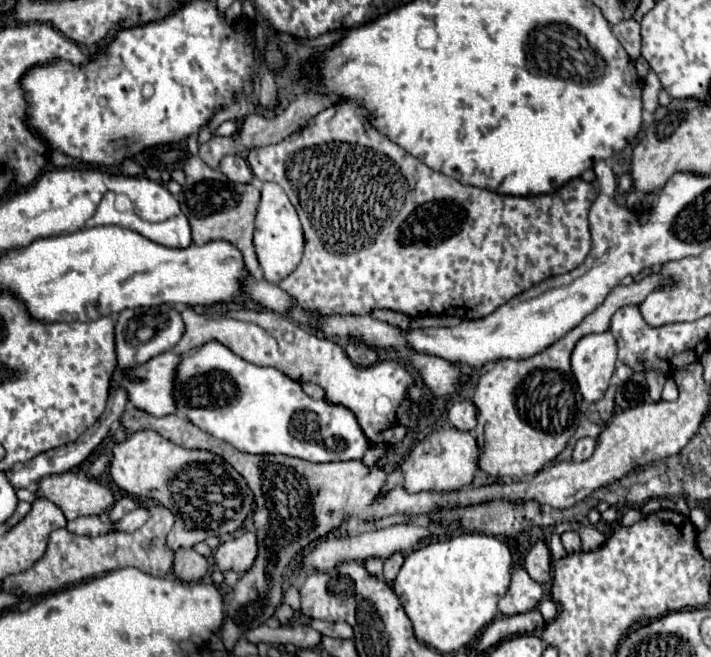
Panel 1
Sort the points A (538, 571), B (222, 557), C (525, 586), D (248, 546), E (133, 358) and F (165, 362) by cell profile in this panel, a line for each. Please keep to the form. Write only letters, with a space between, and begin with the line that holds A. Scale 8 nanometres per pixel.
A
B D
C
E
F

